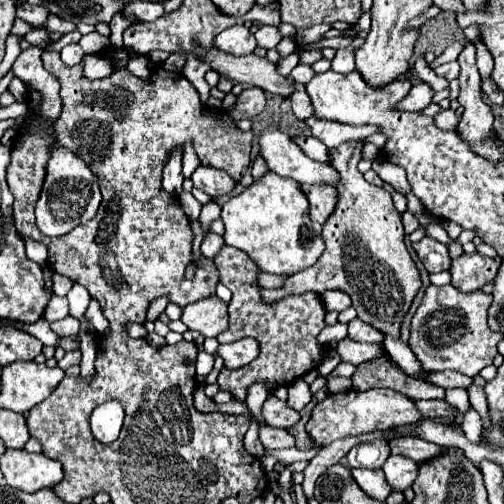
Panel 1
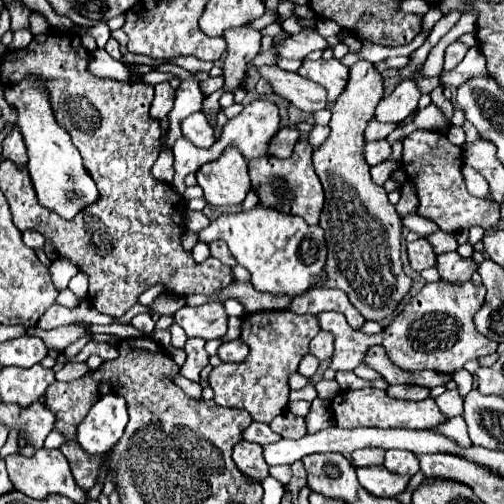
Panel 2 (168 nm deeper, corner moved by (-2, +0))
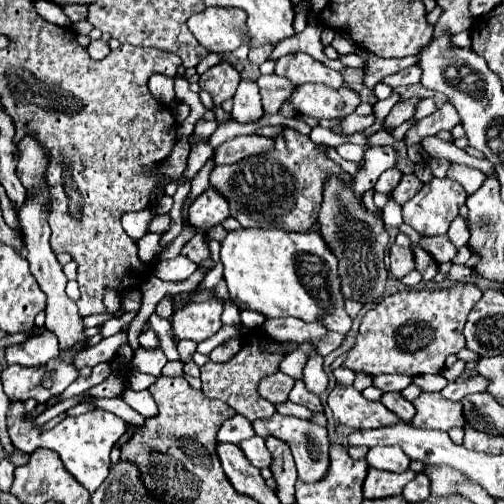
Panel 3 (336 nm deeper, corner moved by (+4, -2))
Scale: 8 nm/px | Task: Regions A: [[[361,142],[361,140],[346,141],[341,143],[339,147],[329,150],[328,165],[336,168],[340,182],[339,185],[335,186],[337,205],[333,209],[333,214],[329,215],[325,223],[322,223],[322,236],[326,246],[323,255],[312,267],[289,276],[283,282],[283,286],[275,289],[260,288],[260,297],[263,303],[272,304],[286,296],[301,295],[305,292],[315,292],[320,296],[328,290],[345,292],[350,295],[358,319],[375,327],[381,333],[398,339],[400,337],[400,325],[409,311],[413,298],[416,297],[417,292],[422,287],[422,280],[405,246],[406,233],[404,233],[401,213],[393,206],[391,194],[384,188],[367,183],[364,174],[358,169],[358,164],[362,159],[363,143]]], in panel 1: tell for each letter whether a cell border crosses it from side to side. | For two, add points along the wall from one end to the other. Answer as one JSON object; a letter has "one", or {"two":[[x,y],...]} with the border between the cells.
{"A":"one"}

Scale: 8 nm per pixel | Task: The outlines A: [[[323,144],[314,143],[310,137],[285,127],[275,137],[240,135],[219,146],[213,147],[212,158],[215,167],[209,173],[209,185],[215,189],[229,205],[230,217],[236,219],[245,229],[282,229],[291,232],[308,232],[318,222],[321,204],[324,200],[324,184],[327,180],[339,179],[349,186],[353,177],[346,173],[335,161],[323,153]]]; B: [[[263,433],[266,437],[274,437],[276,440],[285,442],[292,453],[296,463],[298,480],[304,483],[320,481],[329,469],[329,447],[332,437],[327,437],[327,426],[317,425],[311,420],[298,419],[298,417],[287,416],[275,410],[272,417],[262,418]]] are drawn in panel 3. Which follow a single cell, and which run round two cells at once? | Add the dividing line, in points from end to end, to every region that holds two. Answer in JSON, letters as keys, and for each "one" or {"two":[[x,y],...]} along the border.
{"A":{"two":[[272,137],[272,146],[268,150],[245,156],[230,164],[215,166]]},"B":"one"}

